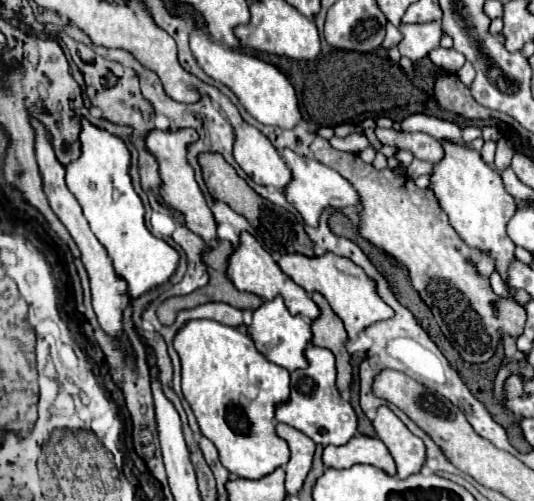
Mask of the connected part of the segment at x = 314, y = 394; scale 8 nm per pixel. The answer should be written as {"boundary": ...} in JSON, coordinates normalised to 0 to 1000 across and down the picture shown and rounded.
{"boundary":[[[577,689],[569,701],[569,713],[577,721],[573,737],[554,737],[543,745],[547,772],[539,800],[524,804],[517,812],[517,840],[536,844],[566,864],[573,864],[588,884],[599,888],[644,888],[652,876],[667,868],[667,824],[652,800],[644,800],[625,768],[629,760],[629,733],[625,733],[625,709],[592,689]]]}

